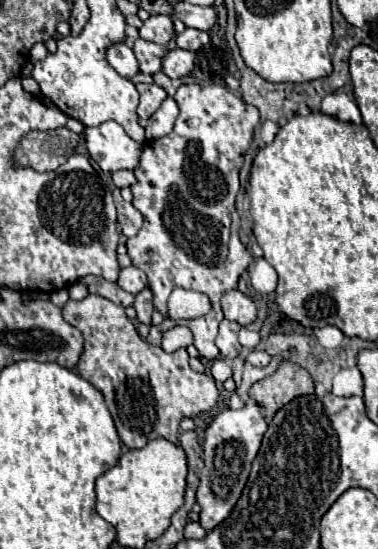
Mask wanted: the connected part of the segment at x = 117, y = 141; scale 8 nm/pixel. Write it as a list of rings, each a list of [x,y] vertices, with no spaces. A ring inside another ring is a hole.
[[[107,120],[99,126],[85,128],[83,134],[89,156],[101,166],[103,172],[117,172],[123,168],[133,170],[139,164],[143,146],[131,140],[117,122]]]

